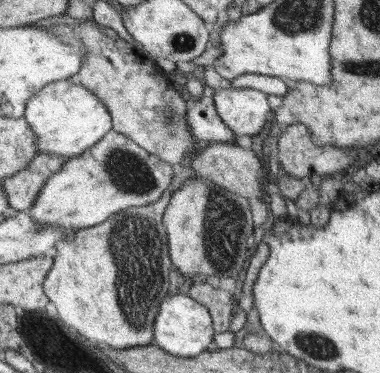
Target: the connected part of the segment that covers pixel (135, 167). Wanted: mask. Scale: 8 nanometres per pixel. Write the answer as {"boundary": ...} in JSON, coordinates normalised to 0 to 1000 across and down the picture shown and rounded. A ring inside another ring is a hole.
{"boundary":[[[295,349],[250,391],[195,421],[166,453],[134,469],[92,550],[71,568],[100,614],[142,603],[211,619],[261,603],[289,587],[292,576],[342,555],[416,542],[458,485],[453,472],[450,442],[437,429],[397,416],[355,375]]]}

